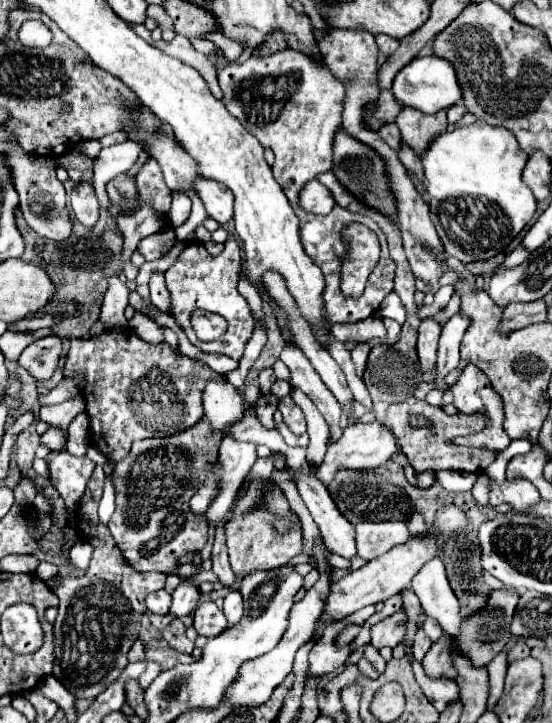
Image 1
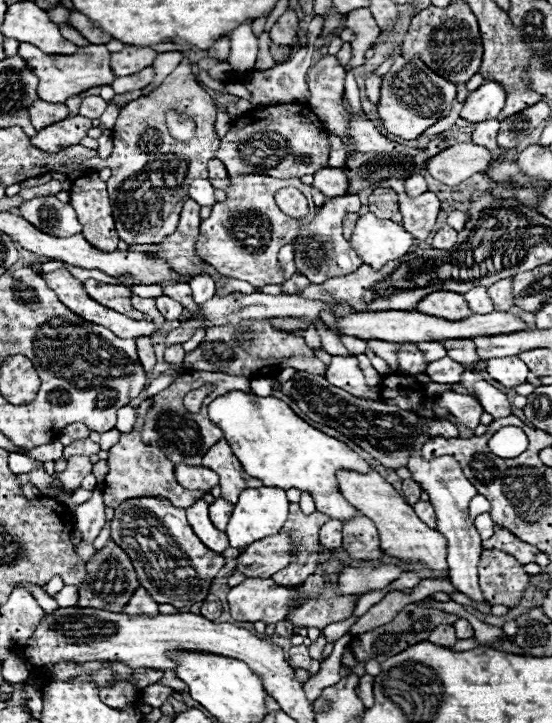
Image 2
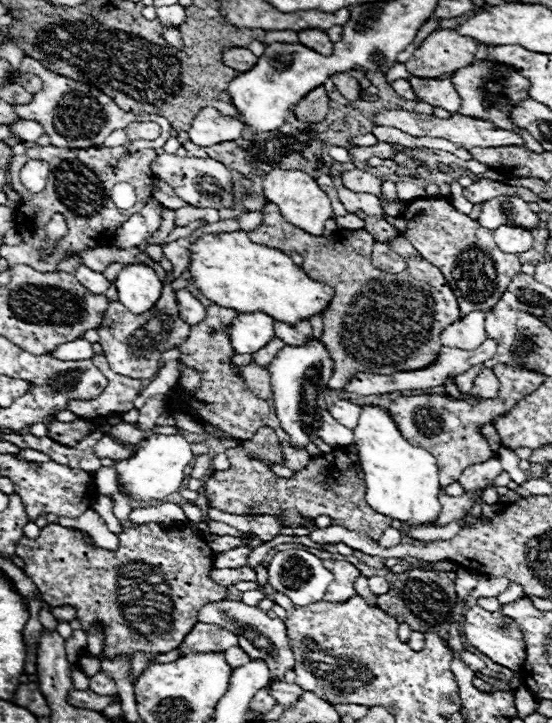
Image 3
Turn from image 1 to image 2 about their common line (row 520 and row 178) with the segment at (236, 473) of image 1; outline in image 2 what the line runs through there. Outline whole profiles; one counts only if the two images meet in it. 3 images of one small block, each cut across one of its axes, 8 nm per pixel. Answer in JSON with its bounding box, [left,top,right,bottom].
[208,160,228,180]

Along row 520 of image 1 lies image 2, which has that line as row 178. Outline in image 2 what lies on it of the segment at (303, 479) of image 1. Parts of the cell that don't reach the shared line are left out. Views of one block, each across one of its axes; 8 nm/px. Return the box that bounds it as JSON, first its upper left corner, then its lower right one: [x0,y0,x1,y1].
[314,168,348,198]

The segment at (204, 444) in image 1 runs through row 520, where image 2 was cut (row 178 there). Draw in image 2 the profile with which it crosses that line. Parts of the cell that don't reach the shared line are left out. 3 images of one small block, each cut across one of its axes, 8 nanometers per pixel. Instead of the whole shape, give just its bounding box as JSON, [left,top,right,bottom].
[84,58,220,246]

